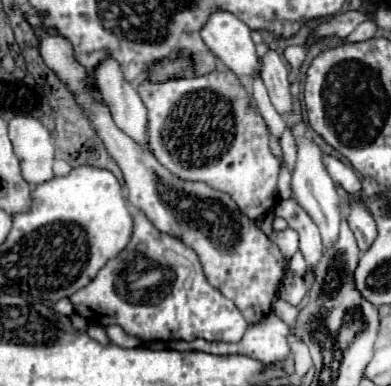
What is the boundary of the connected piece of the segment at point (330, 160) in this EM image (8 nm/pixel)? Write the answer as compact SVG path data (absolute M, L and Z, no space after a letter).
M328 154L322 156L322 162L324 162L332 182L338 188L342 188L344 192L348 192L354 198L360 198L360 194L362 194L362 176L360 174L356 174L348 164L344 164L338 158L328 156Z

